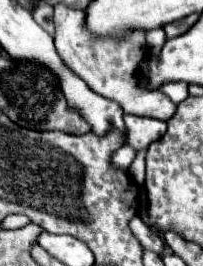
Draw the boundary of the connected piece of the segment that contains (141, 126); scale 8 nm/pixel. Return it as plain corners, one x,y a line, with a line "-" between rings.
124,115
124,123
128,129
126,141
136,151
146,149
150,143
158,141
166,133
166,123
150,117
138,117
138,115

